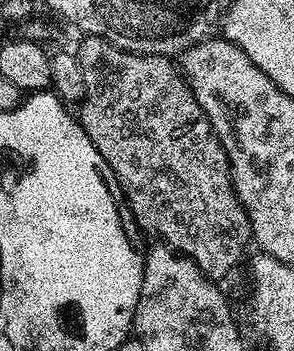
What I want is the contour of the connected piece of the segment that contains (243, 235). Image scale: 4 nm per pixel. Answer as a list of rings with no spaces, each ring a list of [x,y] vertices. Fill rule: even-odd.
[[[87,35],[84,43],[77,48],[81,73],[85,73],[85,89],[87,94],[81,100],[83,108],[77,111],[77,118],[82,123],[87,136],[91,138],[91,143],[105,157],[105,161],[111,167],[111,172],[119,180],[120,187],[125,192],[126,206],[131,209],[131,219],[139,222],[147,231],[152,231],[155,235],[160,235],[162,242],[179,254],[192,259],[200,267],[204,275],[215,281],[223,281],[223,278],[234,269],[239,258],[243,255],[247,243],[252,242],[251,226],[249,217],[241,205],[241,201],[235,192],[235,186],[231,180],[231,163],[227,159],[225,149],[221,141],[215,135],[215,130],[209,125],[201,105],[197,105],[197,97],[191,92],[191,87],[183,77],[182,70],[175,67],[170,58],[165,55],[139,55],[136,51],[123,51],[120,47],[114,47],[110,41],[103,38],[102,35]]]

